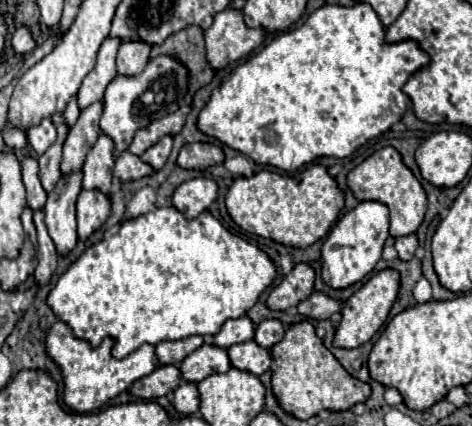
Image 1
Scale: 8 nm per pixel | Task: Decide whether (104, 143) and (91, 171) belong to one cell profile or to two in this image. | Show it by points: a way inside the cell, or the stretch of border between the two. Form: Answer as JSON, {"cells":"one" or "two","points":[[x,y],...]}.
{"cells":"one","points":[[91,164]]}

